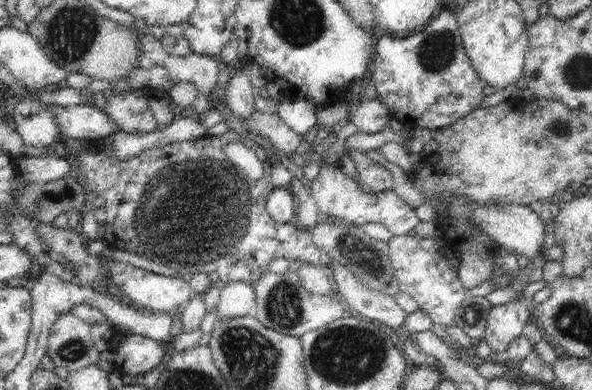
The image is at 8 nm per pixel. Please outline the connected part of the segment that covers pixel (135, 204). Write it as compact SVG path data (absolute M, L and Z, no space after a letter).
M227 131L220 136L203 137L153 147L153 149L147 149L141 154L135 155L130 161L122 161L109 157L104 151L96 148L96 145L94 145L96 139L91 139L89 142L87 139L71 139L61 135L57 144L61 153L65 154L66 157L73 158L75 174L81 180L82 187L87 193L90 193L91 196L101 196L101 199L105 200L103 208L105 209L105 216L108 218L105 219L105 224L102 228L102 238L103 242L110 248L126 252L135 252L156 263L176 268L179 271L184 270L185 272L189 272L192 276L199 273L209 275L214 272L219 276L220 284L235 281L253 285L254 283L257 283L257 279L261 274L268 271L268 265L279 258L285 258L285 260L288 260L289 262L300 260L301 263L312 266L322 266L324 268L331 265L331 263L335 263L336 261L333 261L328 253L321 251L315 246L312 239L312 233L308 229L291 224L276 223L269 214L267 214L267 211L265 210L265 201L267 201L267 196L271 195L271 191L274 191L276 188L272 181L269 181L268 179L262 181L248 180L248 178L239 172L238 169L235 169L233 163L227 159L227 156L225 156L225 153L223 152L223 147L229 145L229 143L242 142L249 144L251 141L252 138L247 134L238 134L233 131Z

